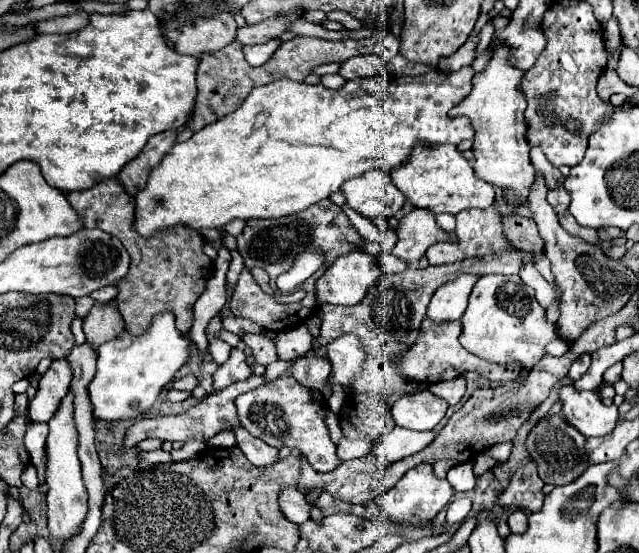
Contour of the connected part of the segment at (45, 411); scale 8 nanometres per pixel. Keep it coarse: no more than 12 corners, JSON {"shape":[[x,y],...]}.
{"shape":[[65,358],[41,374],[31,422],[49,422],[73,372]]}

